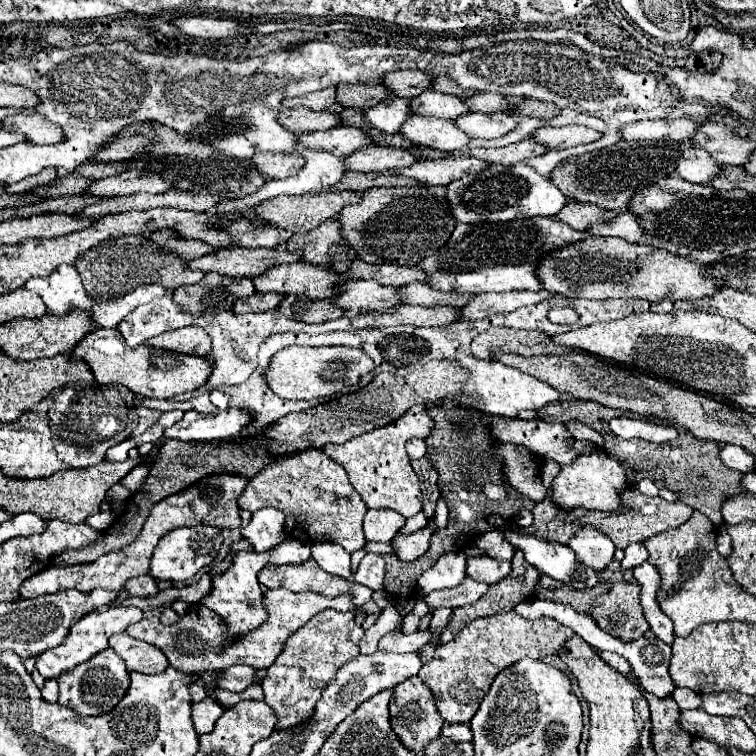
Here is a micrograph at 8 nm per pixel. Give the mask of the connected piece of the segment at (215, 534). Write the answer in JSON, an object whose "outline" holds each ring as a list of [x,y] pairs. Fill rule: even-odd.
{"outline":[[[191,526],[191,528],[177,528],[165,534],[149,562],[149,576],[157,580],[191,580],[201,568],[209,566],[219,548],[223,544],[223,536],[219,528],[213,526]]]}

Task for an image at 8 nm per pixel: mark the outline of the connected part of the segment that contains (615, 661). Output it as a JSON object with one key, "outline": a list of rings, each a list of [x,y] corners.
{"outline":[[[594,648],[594,650],[607,664],[609,664],[609,666],[611,666],[621,674],[626,675],[631,671],[630,664],[622,656],[609,651],[601,651],[596,648]]]}

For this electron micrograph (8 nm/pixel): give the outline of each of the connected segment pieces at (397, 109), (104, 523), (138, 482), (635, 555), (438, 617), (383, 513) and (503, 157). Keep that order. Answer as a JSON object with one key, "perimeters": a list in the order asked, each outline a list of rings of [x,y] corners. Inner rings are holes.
{"perimeters":[[[[389,96],[387,100],[379,102],[375,108],[365,112],[367,122],[373,128],[379,128],[383,132],[399,132],[399,128],[403,126],[403,122],[411,116],[411,108],[409,108],[409,100],[407,98],[397,98],[397,96]]],[[[95,512],[95,514],[91,514],[87,520],[85,520],[85,524],[89,526],[89,528],[95,528],[95,530],[105,530],[105,528],[109,528],[111,524],[113,524],[113,520],[115,520],[115,516],[111,514],[111,512]]],[[[141,464],[141,466],[133,468],[133,470],[121,480],[121,484],[125,484],[131,492],[139,492],[139,490],[143,488],[147,476],[149,476],[149,466],[147,466],[147,464]]],[[[635,542],[625,548],[625,558],[621,560],[621,566],[623,568],[637,568],[645,560],[647,560],[647,548],[641,542]]],[[[439,608],[439,610],[435,610],[433,612],[433,618],[431,618],[431,630],[433,630],[433,640],[431,640],[431,644],[433,646],[437,646],[439,644],[439,634],[445,630],[445,626],[447,626],[447,622],[449,622],[449,616],[451,616],[451,612],[453,610],[449,610],[449,608]]],[[[369,510],[365,514],[363,532],[367,540],[391,542],[393,536],[405,526],[405,518],[395,510]]],[[[529,138],[529,140],[521,140],[521,142],[505,146],[505,148],[475,148],[475,150],[471,150],[471,156],[487,160],[489,164],[513,166],[513,164],[523,162],[527,158],[543,156],[545,152],[547,152],[547,148],[543,144]]]]}

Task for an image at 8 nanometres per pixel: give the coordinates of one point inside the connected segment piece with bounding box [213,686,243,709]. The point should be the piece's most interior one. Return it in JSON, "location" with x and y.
{"location":[227,699]}

